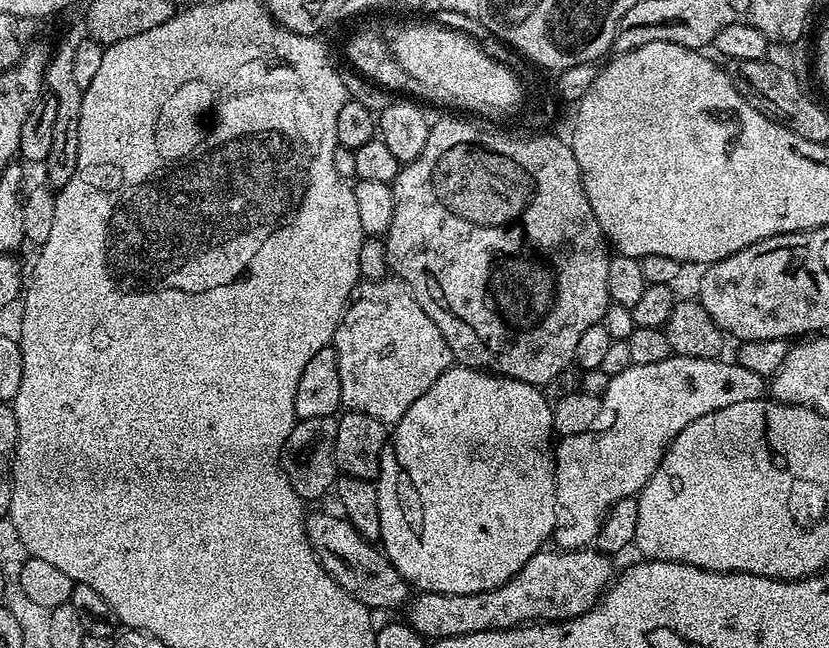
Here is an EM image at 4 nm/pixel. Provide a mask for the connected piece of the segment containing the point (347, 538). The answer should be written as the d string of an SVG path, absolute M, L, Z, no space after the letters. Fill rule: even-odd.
M328 512L307 513L304 526L310 546L318 562L346 590L346 594L362 602L369 610L376 608L403 609L409 603L410 585L398 574L396 567L375 543L363 540L354 530L354 526L344 519L343 515L331 516Z

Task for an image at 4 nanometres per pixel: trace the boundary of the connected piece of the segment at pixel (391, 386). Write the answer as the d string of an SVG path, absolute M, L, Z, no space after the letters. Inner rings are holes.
M373 280L365 283L363 288L359 293L360 300L358 296L345 308L331 342L338 358L338 382L342 382L340 402L347 411L370 414L370 418L385 426L395 426L402 414L406 414L406 410L410 410L410 406L414 406L414 402L418 402L418 398L422 398L422 394L426 394L426 390L438 382L442 373L453 367L452 351L450 346L446 346L442 330L434 326L430 314L418 306L414 294L410 294L410 290L400 280Z

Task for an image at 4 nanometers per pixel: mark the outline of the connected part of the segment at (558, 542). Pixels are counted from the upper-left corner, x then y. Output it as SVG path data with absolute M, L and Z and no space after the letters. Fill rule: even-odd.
M675 354L667 356L662 362L654 362L651 366L633 364L622 374L607 377L604 392L602 391L602 408L613 416L613 420L603 428L597 427L586 434L574 434L563 437L555 445L556 457L556 531L554 544L557 549L571 550L586 548L595 541L598 530L602 530L602 522L606 522L606 514L614 506L614 502L622 502L622 498L636 496L650 482L654 470L667 454L672 440L690 426L698 418L710 414L714 410L722 410L726 406L735 406L737 402L754 402L766 396L765 377L754 374L754 370L746 370L746 366L724 362L719 358L686 358Z

